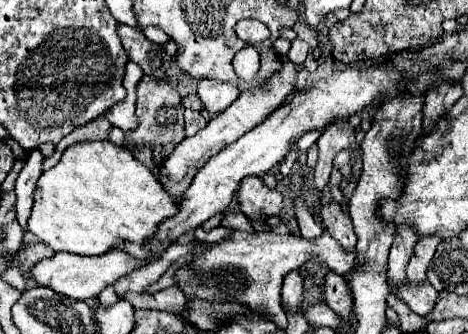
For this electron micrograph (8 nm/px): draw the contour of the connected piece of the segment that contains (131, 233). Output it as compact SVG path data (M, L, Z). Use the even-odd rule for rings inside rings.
M109 140L79 142L69 146L61 160L37 180L33 192L33 212L27 220L27 230L35 234L43 244L51 246L55 252L71 252L83 256L99 256L115 246L123 246L135 258L145 258L143 240L151 238L157 224L177 212L177 204L167 196L157 176L147 170L139 160L133 158L123 146L115 146Z

